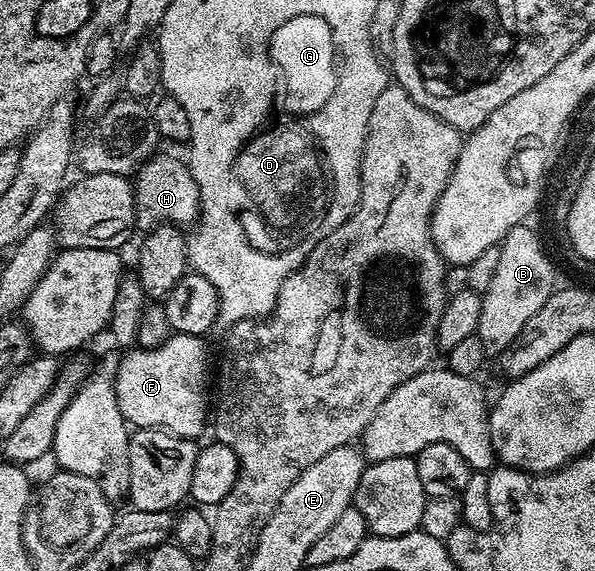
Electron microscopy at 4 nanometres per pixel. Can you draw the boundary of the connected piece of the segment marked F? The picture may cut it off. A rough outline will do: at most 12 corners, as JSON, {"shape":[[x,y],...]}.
{"shape":[[203,337],[134,348],[114,378],[129,425],[199,439],[212,368]]}

